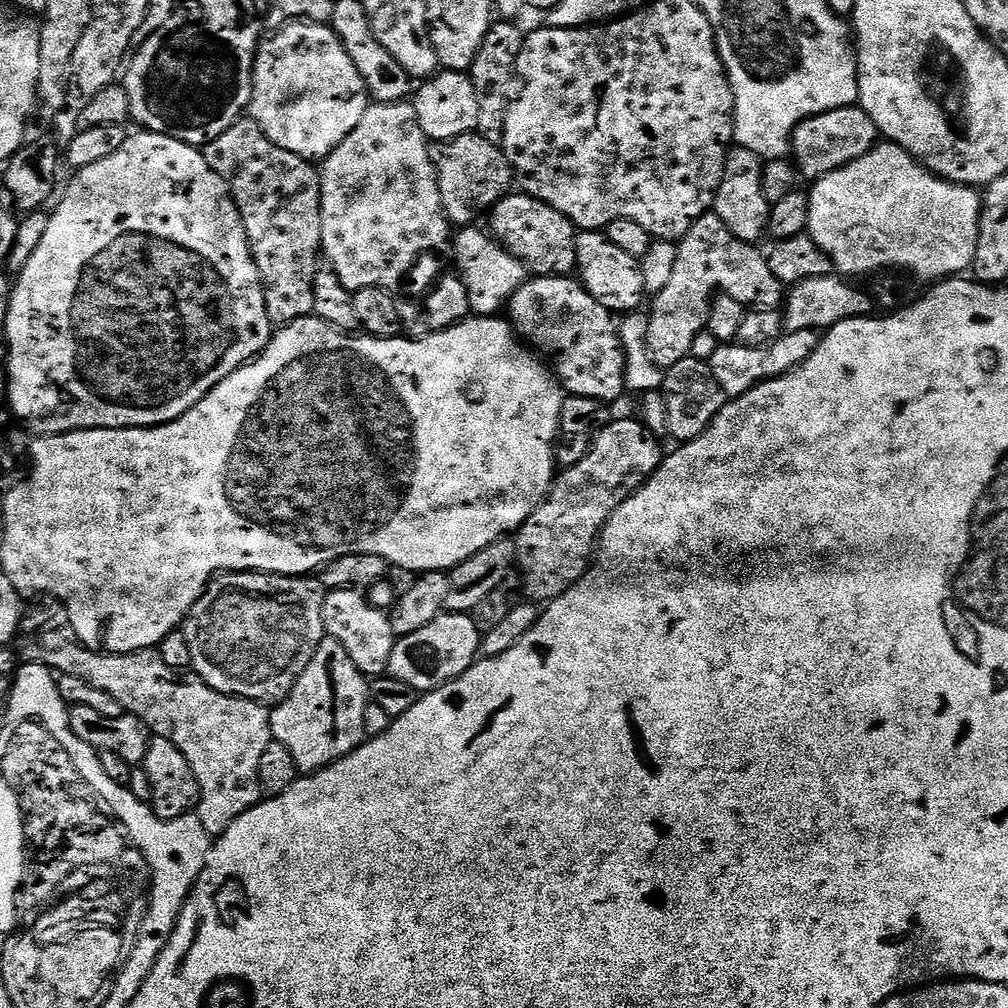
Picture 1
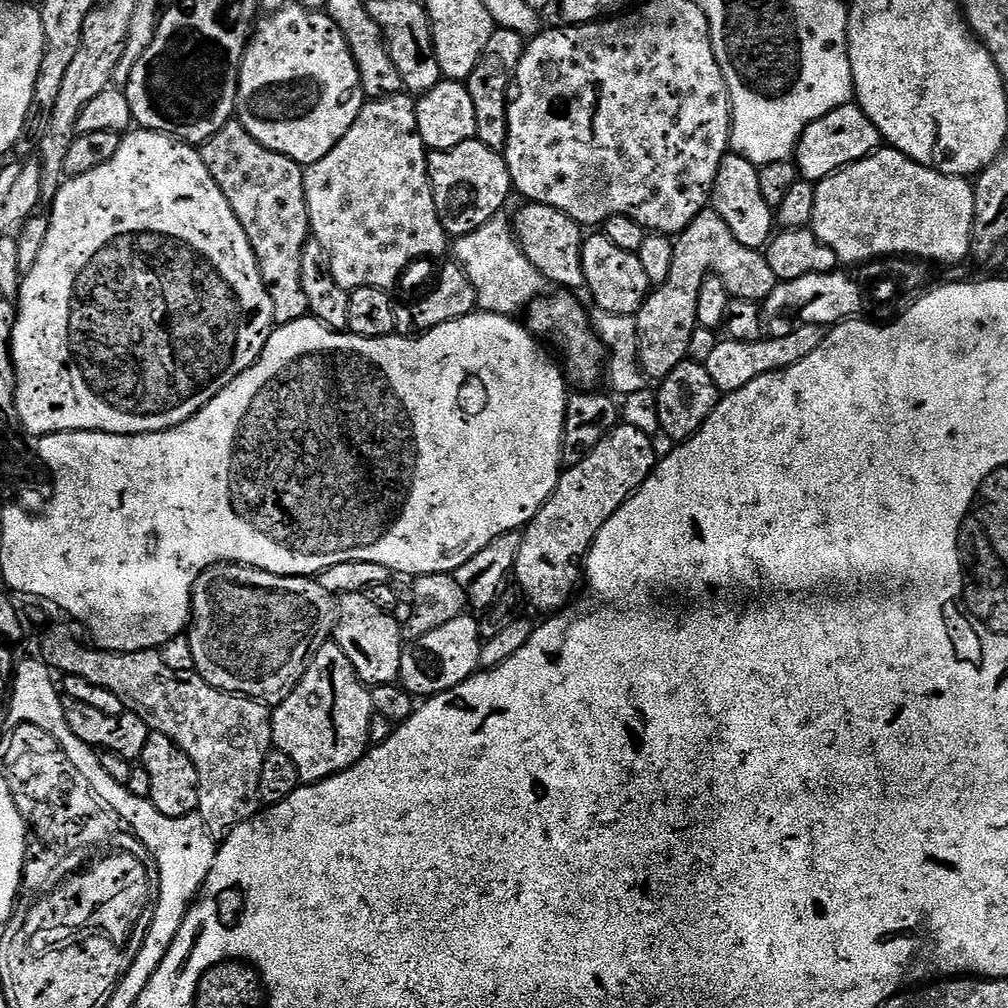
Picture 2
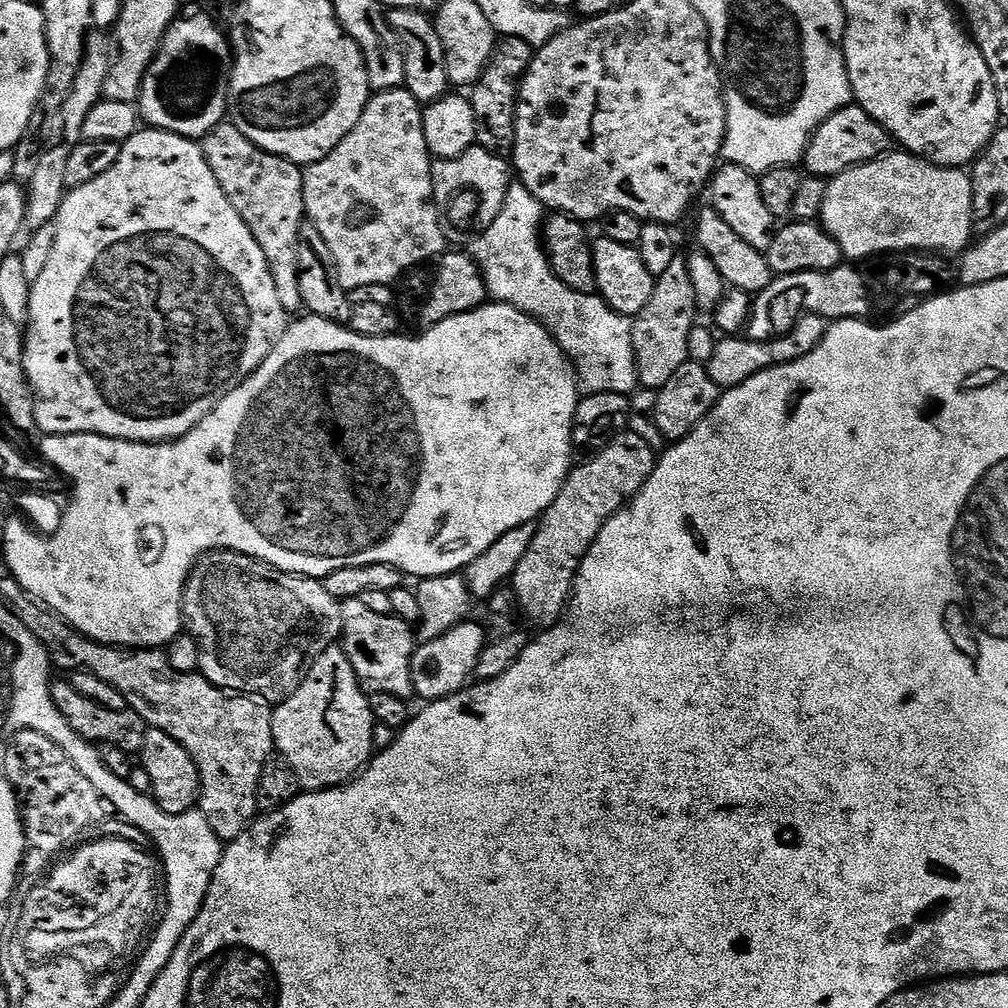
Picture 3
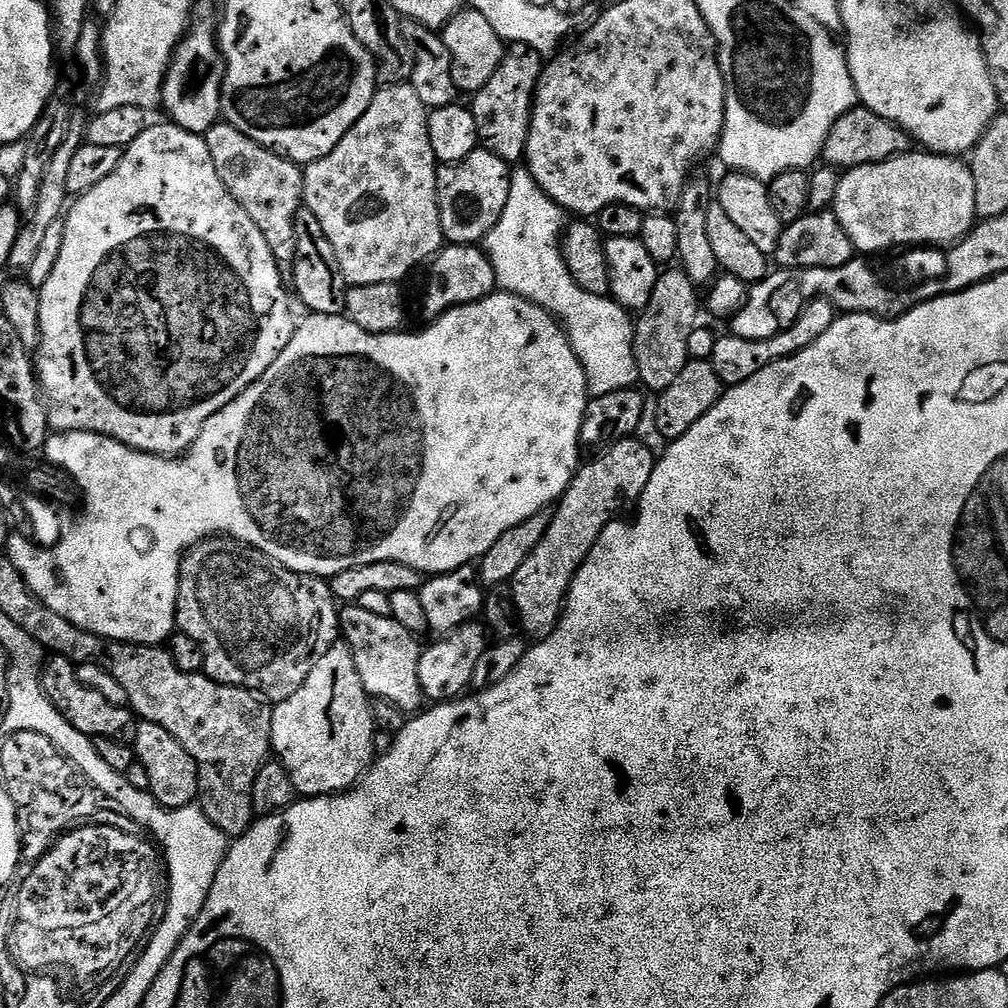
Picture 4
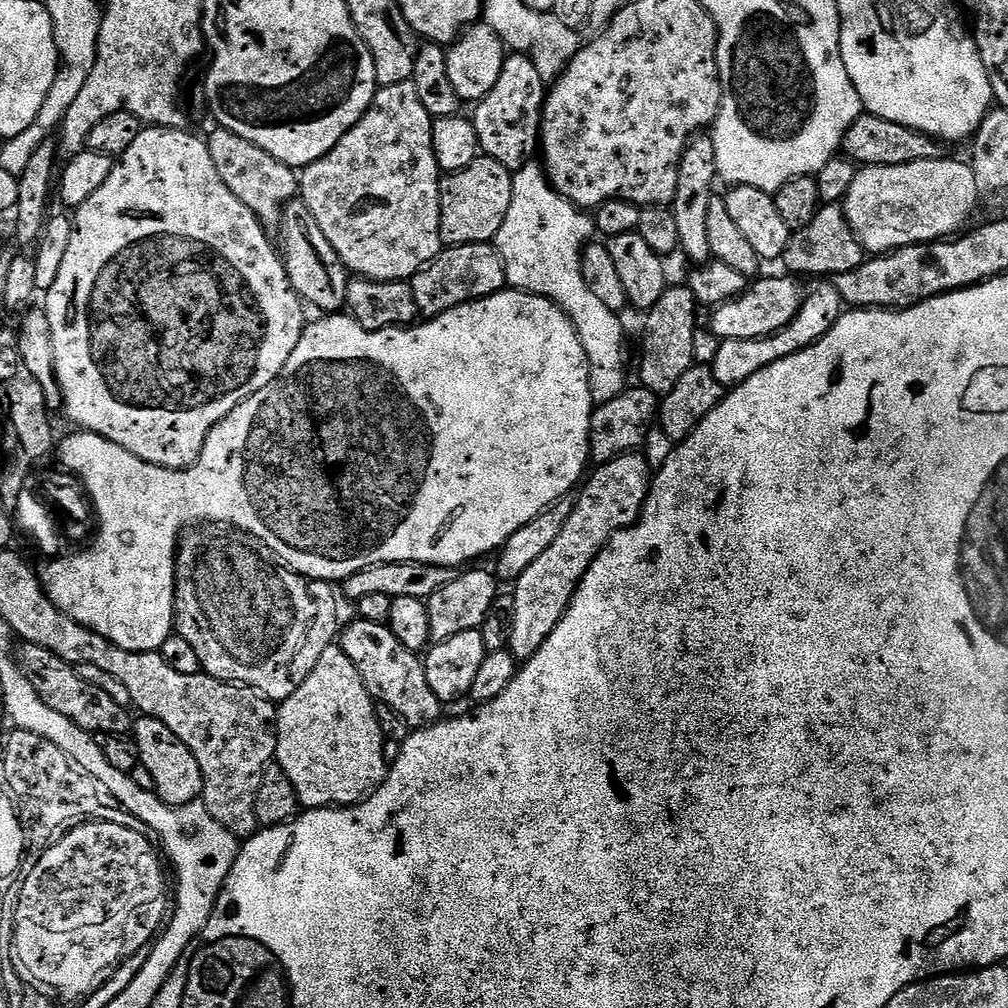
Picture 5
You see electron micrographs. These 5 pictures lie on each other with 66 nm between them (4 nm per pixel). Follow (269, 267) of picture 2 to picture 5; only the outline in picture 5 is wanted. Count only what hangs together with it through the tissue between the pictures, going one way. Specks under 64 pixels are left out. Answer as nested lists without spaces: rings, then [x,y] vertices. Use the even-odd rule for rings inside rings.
[[[216,126],[213,132],[206,136],[210,150],[210,158],[214,158],[214,166],[218,170],[218,178],[230,186],[230,194],[241,200],[265,226],[279,225],[280,215],[285,206],[298,196],[298,176],[289,164],[278,162],[262,146],[254,146],[254,142],[246,142],[238,134]]]

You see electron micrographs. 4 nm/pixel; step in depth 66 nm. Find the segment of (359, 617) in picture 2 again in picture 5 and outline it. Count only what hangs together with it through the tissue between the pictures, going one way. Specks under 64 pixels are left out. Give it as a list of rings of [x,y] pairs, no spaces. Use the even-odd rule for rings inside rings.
[[[361,618],[354,619],[353,624],[343,625],[338,636],[338,647],[344,651],[346,658],[354,662],[358,674],[364,683],[364,689],[377,705],[385,704],[392,712],[397,712],[404,720],[424,720],[435,722],[441,719],[442,702],[424,683],[422,660],[411,652],[392,632],[387,624],[370,622]]]

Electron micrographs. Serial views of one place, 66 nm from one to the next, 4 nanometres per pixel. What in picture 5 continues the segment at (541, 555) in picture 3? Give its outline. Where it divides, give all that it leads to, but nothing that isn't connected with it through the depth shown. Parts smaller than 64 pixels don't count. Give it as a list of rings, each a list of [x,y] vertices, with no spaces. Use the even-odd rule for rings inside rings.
[[[636,450],[623,452],[612,460],[597,463],[596,469],[593,467],[579,485],[576,501],[572,509],[567,509],[564,524],[548,549],[538,554],[538,558],[534,558],[534,562],[530,562],[530,566],[526,566],[526,570],[516,577],[516,593],[512,596],[512,629],[508,632],[507,647],[517,661],[529,660],[540,649],[542,642],[546,642],[554,626],[558,626],[584,569],[591,564],[597,549],[612,533],[630,528],[639,520],[650,487],[648,464],[640,454]]]

